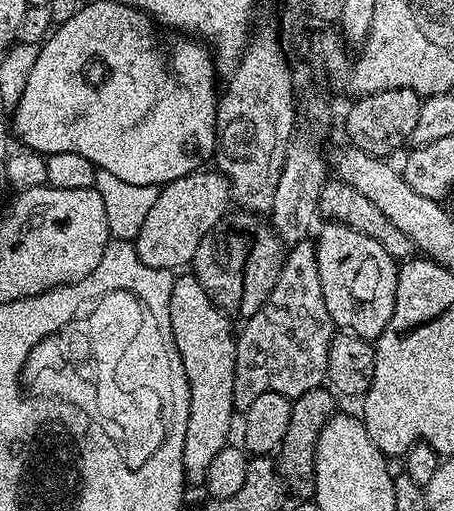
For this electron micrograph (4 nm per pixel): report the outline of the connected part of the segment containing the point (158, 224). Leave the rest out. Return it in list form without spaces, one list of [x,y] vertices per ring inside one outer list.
[[[215,169],[193,171],[191,175],[178,177],[178,181],[163,184],[134,240],[142,265],[170,272],[187,268],[198,245],[202,245],[202,237],[218,225],[223,215],[229,214],[231,199],[232,189],[228,186],[228,179]]]

